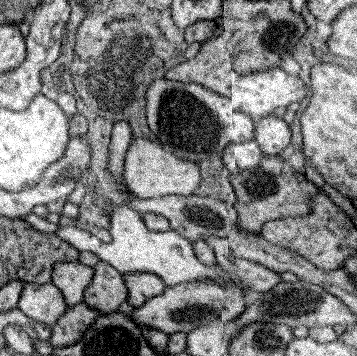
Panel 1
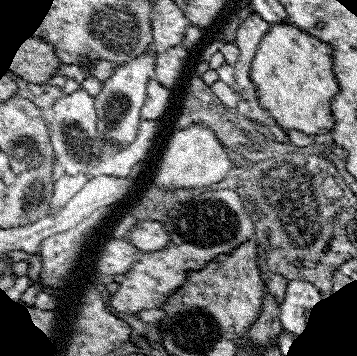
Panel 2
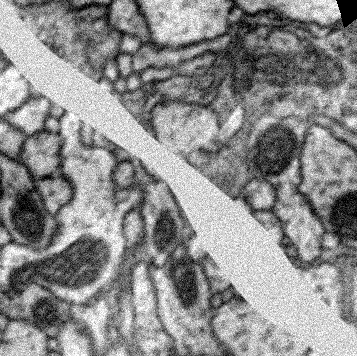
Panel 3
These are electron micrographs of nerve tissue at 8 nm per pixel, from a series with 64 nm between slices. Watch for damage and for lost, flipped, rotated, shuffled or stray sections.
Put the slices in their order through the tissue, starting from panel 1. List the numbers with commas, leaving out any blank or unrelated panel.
1, 2, 3

